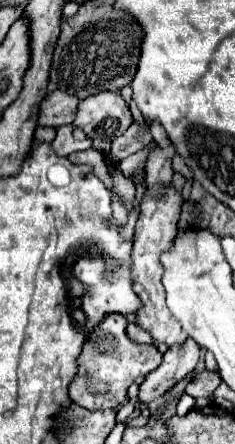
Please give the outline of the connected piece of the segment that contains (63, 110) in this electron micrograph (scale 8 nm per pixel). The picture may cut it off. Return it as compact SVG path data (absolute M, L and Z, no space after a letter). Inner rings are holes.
M56 90L40 102L40 112L38 112L36 124L38 126L52 126L52 128L58 128L62 124L72 124L76 108L78 108L76 96Z

